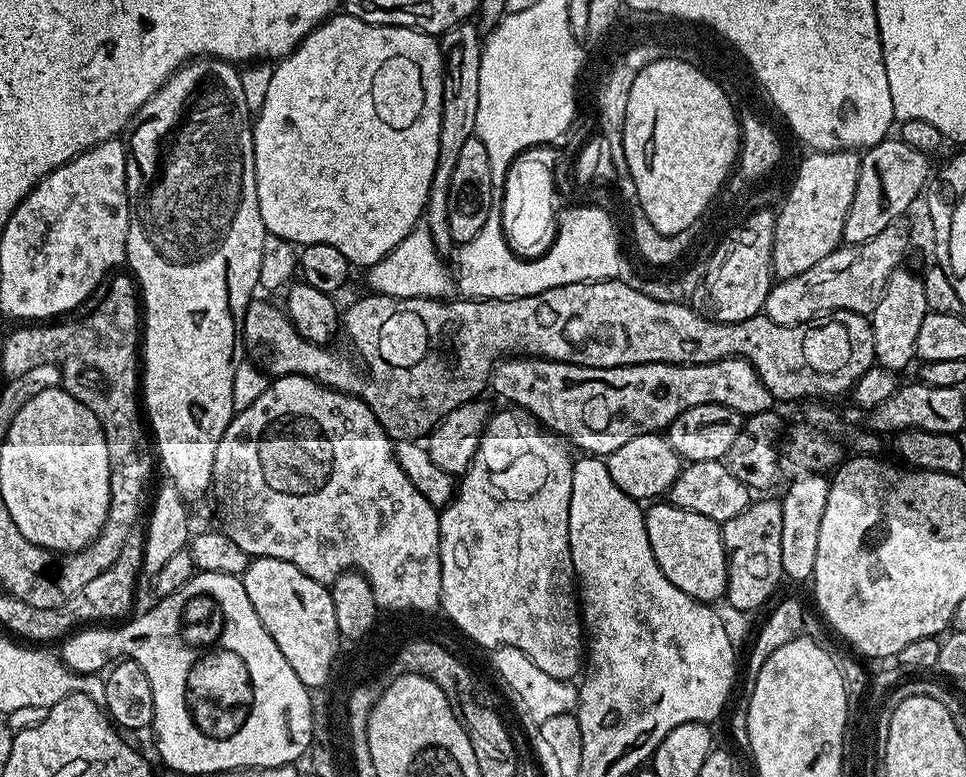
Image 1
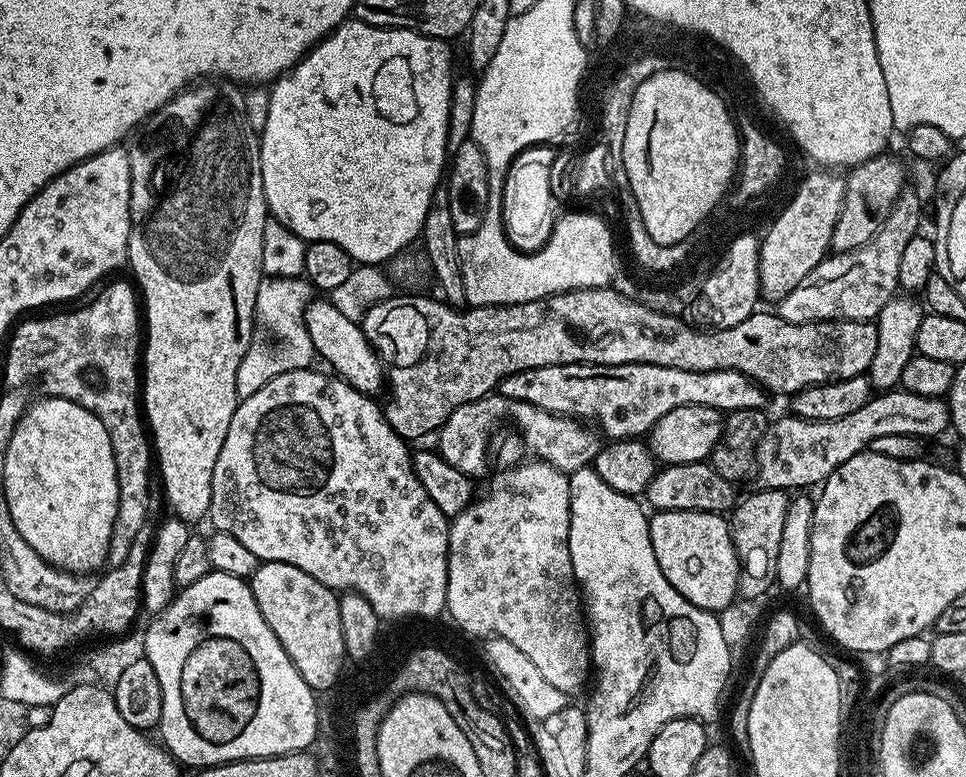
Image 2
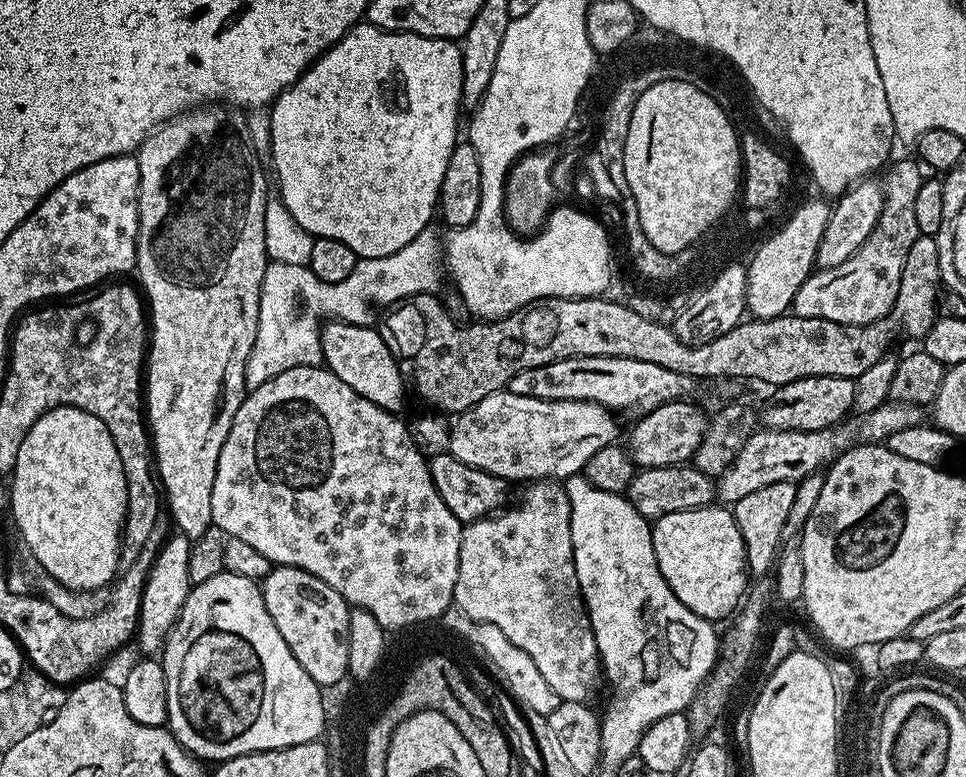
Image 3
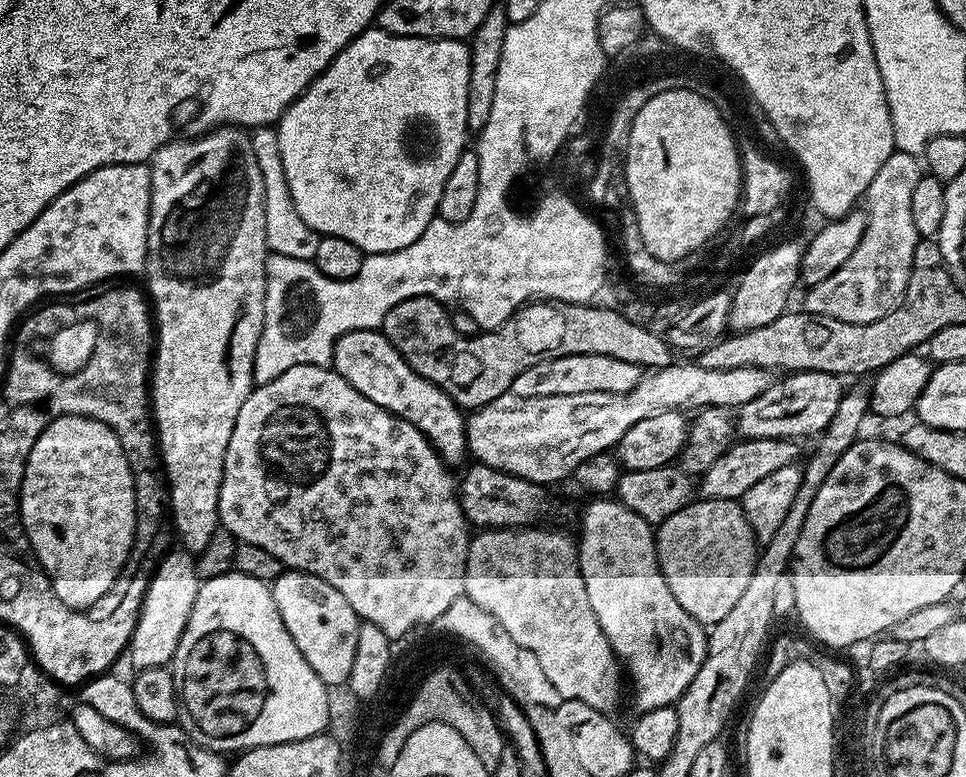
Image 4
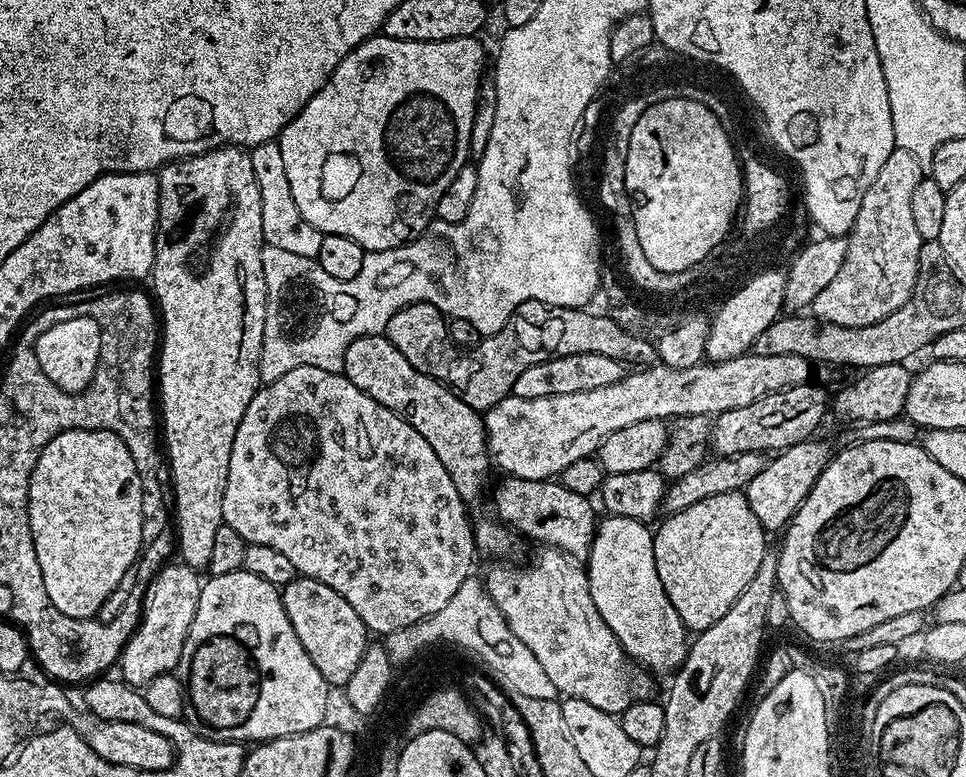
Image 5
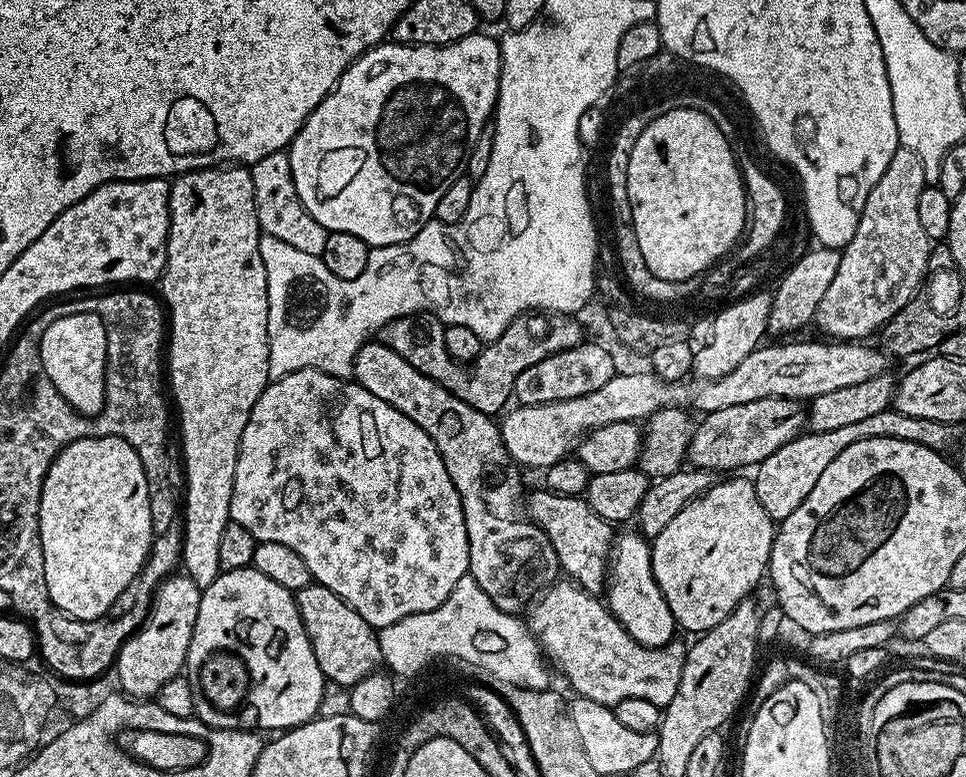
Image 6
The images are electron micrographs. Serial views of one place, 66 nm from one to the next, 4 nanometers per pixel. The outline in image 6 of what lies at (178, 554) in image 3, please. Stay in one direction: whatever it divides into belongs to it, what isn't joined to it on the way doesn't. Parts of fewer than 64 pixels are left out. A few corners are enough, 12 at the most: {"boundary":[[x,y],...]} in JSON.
{"boundary":[[186,574],[156,589],[116,655],[122,689],[152,698],[185,671],[201,589]]}

